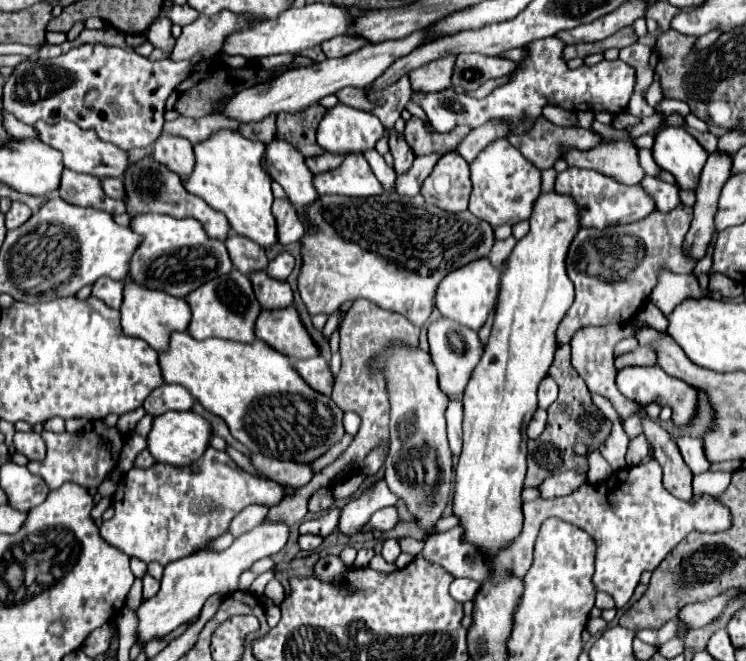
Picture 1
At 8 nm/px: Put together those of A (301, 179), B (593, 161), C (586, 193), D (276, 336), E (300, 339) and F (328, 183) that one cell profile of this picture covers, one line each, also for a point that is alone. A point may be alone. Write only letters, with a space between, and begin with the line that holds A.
A
B
C
D E
F

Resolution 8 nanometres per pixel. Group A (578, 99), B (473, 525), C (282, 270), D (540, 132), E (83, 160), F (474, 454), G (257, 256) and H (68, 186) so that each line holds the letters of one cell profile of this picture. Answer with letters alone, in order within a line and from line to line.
A
B F
C
D
E
G
H

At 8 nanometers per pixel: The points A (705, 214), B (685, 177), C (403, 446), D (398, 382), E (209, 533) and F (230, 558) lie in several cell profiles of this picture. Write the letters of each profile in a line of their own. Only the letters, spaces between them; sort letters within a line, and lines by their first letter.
A
B
C D
E
F

